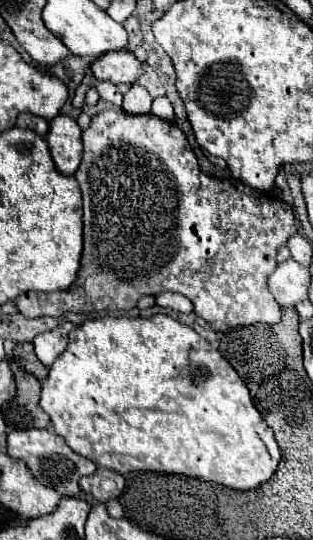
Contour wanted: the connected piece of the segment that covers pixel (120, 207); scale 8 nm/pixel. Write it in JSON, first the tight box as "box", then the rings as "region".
{"box":[17,111,297,331],"region":[[[101,111],[97,115],[91,117],[91,125],[83,131],[83,161],[75,173],[75,179],[81,185],[83,191],[83,219],[85,219],[85,231],[83,231],[83,259],[81,259],[81,269],[79,269],[79,277],[77,281],[71,285],[71,289],[67,291],[53,291],[53,293],[37,293],[37,291],[29,291],[17,297],[17,307],[25,317],[43,317],[43,315],[63,315],[63,313],[95,313],[95,311],[129,311],[137,305],[137,299],[143,295],[159,295],[163,291],[175,291],[185,295],[193,307],[195,313],[199,317],[203,317],[207,323],[211,323],[211,327],[215,331],[227,331],[231,327],[239,327],[239,325],[255,325],[255,323],[279,323],[281,319],[281,307],[277,305],[275,297],[271,295],[271,291],[267,289],[267,277],[271,275],[271,271],[277,267],[275,255],[277,249],[281,245],[287,243],[287,239],[291,235],[297,233],[295,221],[293,221],[293,211],[287,203],[269,197],[261,191],[255,191],[251,187],[247,187],[245,183],[237,181],[237,179],[229,179],[229,181],[221,181],[221,185],[217,185],[217,177],[211,177],[207,173],[203,173],[197,165],[195,153],[187,143],[185,133],[173,125],[171,121],[159,119],[155,115],[129,115],[125,111]]]}

